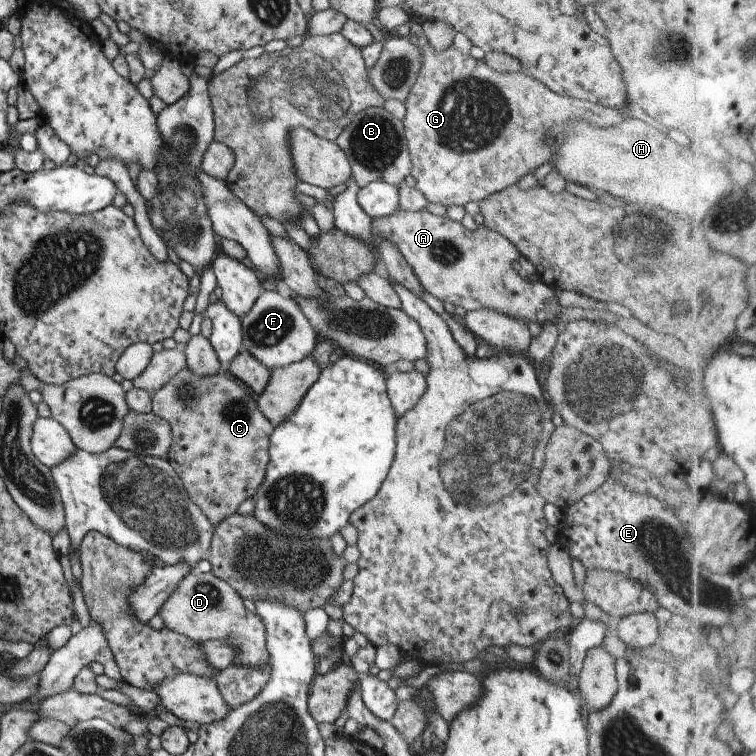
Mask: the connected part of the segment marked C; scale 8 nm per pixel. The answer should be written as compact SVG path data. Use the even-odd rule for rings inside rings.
M180 346L175 349L163 349L160 352L154 352L149 359L147 368L145 368L138 377L135 377L132 380L132 384L133 387L146 390L151 394L152 413L168 422L172 441L170 442L165 461L176 472L176 475L179 477L179 480L181 480L182 487L185 489L187 496L191 499L191 502L194 502L199 507L199 510L201 510L212 526L219 524L219 522L221 522L226 516L235 512L237 510L237 506L239 506L243 500L252 497L255 494L257 487L263 480L269 460L268 442L273 427L271 426L271 423L258 411L256 408L256 402L254 402L253 398L245 392L243 384L239 384L237 379L233 379L228 373L226 374L223 372L217 372L214 375L206 377L197 376L193 371L190 371L186 367L186 358Z

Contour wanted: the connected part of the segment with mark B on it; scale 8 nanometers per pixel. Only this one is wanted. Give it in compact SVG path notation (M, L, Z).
M371 107L358 112L334 142L346 155L350 163L350 176L359 187L379 180L397 187L410 174L411 163L402 122L383 107Z

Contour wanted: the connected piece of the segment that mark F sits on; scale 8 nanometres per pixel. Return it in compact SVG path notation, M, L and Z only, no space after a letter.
M262 291L251 308L240 318L240 346L268 371L299 362L311 354L317 338L295 301L275 291Z

